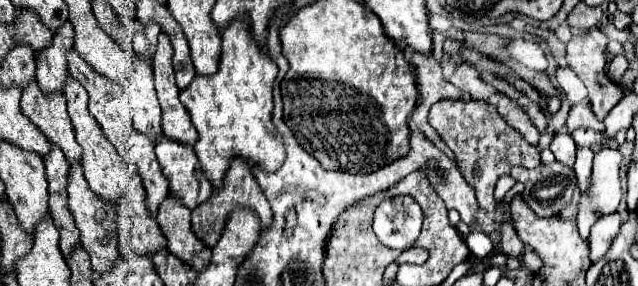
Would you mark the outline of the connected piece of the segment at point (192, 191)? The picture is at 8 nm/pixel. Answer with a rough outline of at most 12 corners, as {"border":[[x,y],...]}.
{"border":[[156,143],[170,195],[196,209],[212,195],[192,147]]}

